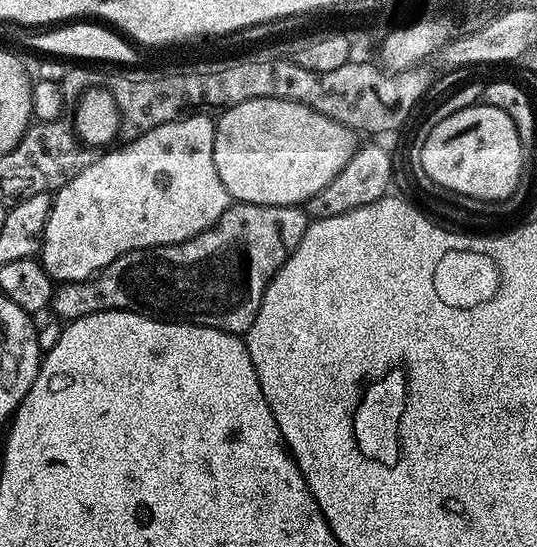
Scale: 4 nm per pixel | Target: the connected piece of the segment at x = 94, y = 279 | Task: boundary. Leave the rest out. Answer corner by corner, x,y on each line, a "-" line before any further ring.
241,202
232,204
223,213
216,226
172,246
154,246
148,250
134,250
123,254
113,264
100,270
85,282
64,282
56,285
51,298
50,313
59,320
74,320
96,314
102,310
128,310
168,322
194,322
196,326
208,326
230,334
246,335
261,308
265,288
282,268
289,256
289,242
283,239
283,226
296,222
306,227
309,215
297,206
266,206

